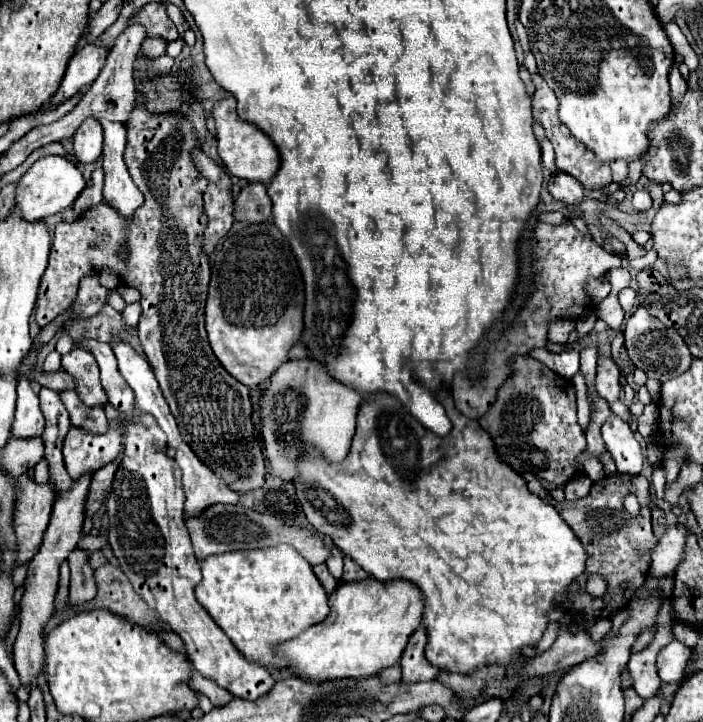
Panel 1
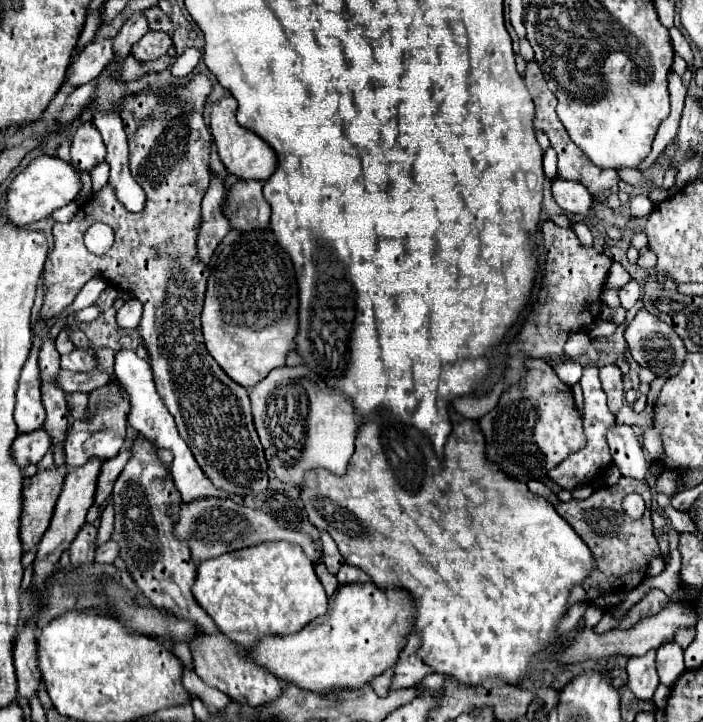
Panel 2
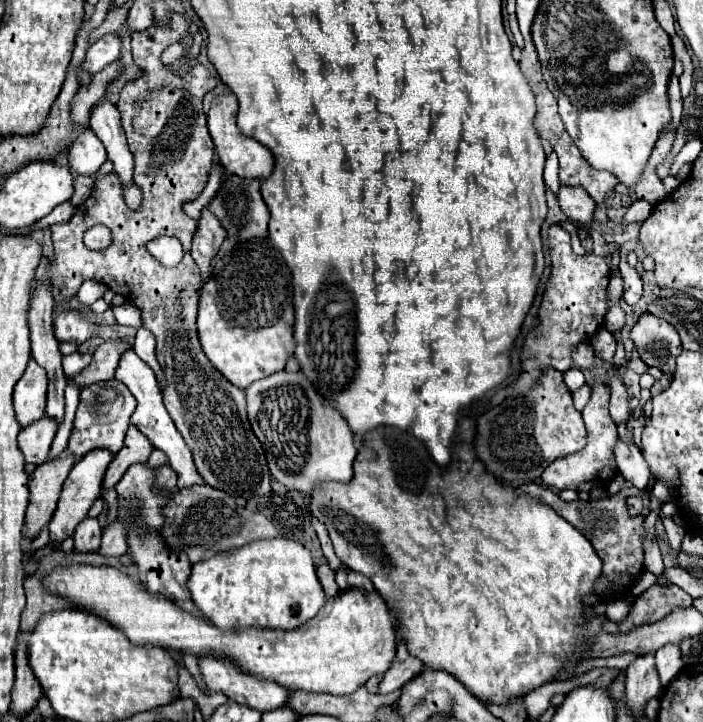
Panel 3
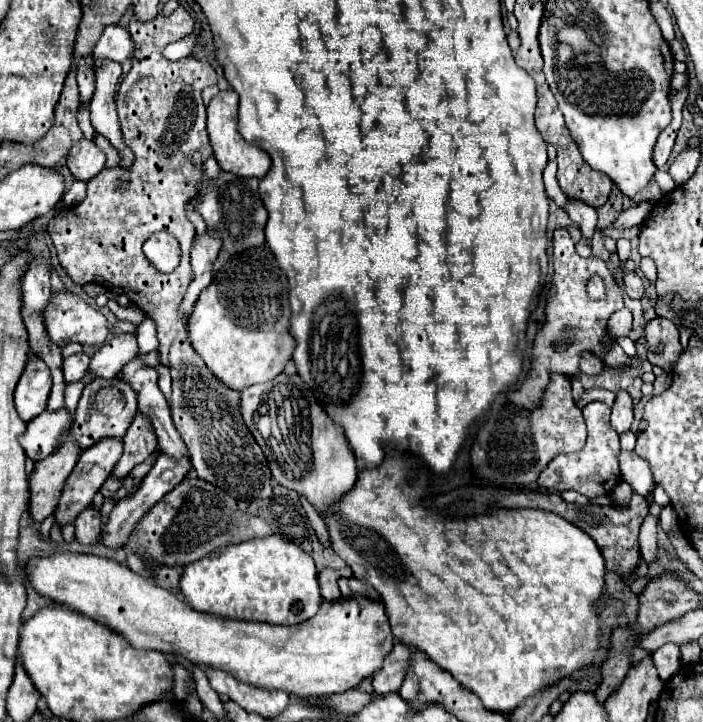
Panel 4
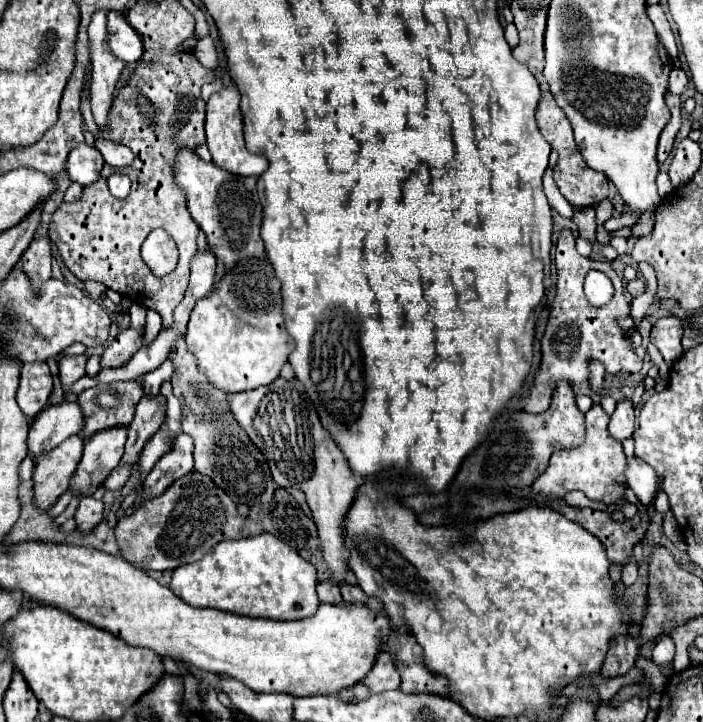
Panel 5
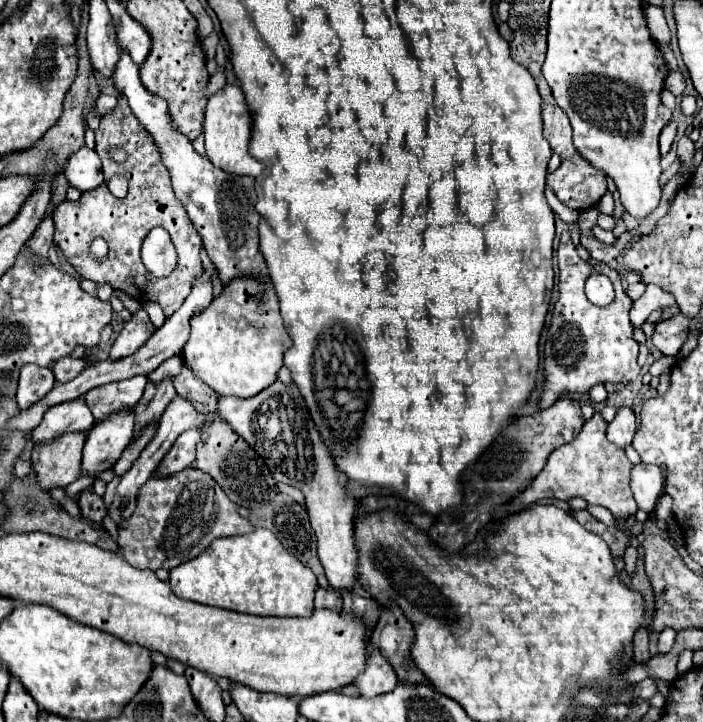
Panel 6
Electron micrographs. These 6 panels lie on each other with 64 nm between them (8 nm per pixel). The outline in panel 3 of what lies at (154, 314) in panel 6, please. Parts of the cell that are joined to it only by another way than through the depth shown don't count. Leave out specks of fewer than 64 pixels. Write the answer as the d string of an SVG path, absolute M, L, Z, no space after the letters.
M140 326L138 334L136 334L136 340L134 340L134 352L154 370L160 388L164 388L164 372L162 372L162 368L158 368L158 360L154 356L154 350L156 350L156 340L154 340L152 332L148 328Z

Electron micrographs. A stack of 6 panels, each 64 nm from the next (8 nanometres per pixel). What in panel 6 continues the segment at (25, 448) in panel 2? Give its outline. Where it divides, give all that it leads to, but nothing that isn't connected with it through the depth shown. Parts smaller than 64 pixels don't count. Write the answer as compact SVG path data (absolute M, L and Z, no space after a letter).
M84 398L62 402L46 412L40 426L34 428L32 440L54 440L66 432L88 432L94 426L94 416Z

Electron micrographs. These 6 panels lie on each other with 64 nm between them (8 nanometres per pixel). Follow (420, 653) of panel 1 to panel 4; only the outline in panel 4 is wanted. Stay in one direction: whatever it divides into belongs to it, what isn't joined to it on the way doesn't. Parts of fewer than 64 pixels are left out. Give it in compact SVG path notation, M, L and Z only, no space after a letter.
M396 642L394 650L384 658L382 668L372 676L372 688L376 694L398 692L406 674L406 660L408 660L408 648Z

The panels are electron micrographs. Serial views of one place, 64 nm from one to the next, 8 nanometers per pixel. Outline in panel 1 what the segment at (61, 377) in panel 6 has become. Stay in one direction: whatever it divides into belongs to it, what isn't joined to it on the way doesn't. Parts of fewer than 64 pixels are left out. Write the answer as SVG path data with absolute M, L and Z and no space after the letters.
M74 346L72 352L62 356L62 366L66 372L70 372L76 378L78 394L86 406L102 406L108 402L106 392L98 392L102 390L100 370L92 352L80 346Z

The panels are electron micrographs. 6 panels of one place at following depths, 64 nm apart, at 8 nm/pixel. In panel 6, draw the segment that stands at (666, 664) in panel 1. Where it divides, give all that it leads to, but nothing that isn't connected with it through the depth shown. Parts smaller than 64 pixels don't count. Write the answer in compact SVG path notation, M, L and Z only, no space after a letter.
M664 628L664 630L660 632L660 654L668 652L668 650L672 648L672 644L674 644L674 636L676 636L676 632L674 632L672 628Z

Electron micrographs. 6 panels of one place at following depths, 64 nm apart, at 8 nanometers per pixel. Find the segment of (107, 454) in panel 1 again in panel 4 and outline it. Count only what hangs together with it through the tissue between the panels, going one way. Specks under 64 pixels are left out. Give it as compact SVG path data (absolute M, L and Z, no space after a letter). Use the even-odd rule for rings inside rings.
M112 378L112 380L94 380L90 382L84 390L82 390L82 396L80 396L80 402L78 402L78 408L76 408L76 418L74 418L74 426L72 426L72 438L80 444L80 448L88 448L92 446L94 442L98 442L100 438L104 436L114 436L114 438L122 438L130 426L130 422L134 420L134 414L138 410L138 394L134 394L134 390L130 388L130 384L126 384L124 380L120 378ZM104 386L112 386L116 390L120 390L122 394L122 408L120 410L98 410L98 390L104 388Z

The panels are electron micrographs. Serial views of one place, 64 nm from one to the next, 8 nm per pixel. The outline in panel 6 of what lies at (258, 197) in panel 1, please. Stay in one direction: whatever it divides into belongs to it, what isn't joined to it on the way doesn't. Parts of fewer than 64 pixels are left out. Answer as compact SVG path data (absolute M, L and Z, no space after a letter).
M120 52L120 60L112 72L112 82L118 94L128 100L134 116L144 126L144 130L154 138L162 154L162 160L170 170L174 194L184 204L196 232L202 236L204 248L218 270L222 286L230 284L230 280L234 278L252 276L252 274L256 280L268 280L266 278L268 268L258 250L260 216L254 210L256 204L254 178L226 174L218 170L206 156L200 156L194 150L192 142L182 132L178 132L178 128L174 128L166 100L154 96L150 90L144 88L140 80L140 66L134 64L134 60L130 60L128 52Z

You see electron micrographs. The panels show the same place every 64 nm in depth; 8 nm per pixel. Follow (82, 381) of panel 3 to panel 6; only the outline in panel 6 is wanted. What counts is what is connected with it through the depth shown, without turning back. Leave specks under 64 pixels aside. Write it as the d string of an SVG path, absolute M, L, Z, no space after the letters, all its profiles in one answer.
M130 320L120 336L116 338L112 350L110 350L110 358L112 360L118 360L118 358L124 358L124 356L130 356L134 354L152 334L156 332L156 328L152 326L152 322L142 322L142 320Z

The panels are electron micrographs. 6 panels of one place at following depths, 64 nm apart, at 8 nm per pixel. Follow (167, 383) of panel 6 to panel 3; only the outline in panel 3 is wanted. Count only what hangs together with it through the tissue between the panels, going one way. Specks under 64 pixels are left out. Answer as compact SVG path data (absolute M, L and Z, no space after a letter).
M132 424L132 426L128 428L128 434L126 434L126 440L124 440L122 450L116 454L116 458L112 460L110 470L108 470L106 476L104 476L104 488L116 486L116 484L120 482L120 478L124 476L124 472L126 472L132 464L146 462L152 450L154 450L154 446L148 442L148 438Z

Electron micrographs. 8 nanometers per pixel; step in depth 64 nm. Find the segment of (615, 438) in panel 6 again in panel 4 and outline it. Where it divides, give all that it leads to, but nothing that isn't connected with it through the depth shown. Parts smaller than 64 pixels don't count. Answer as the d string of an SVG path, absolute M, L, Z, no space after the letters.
M618 392L616 394L616 402L612 406L612 428L618 434L626 434L632 430L632 422L634 422L634 414L632 414L634 406L632 406L632 398L628 396L628 392Z

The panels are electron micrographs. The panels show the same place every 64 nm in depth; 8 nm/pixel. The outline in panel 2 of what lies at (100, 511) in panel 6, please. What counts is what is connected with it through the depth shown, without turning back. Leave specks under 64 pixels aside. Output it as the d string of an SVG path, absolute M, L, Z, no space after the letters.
M84 524L78 536L74 538L70 546L70 560L72 564L82 564L82 562L92 562L96 554L96 526L94 524Z

